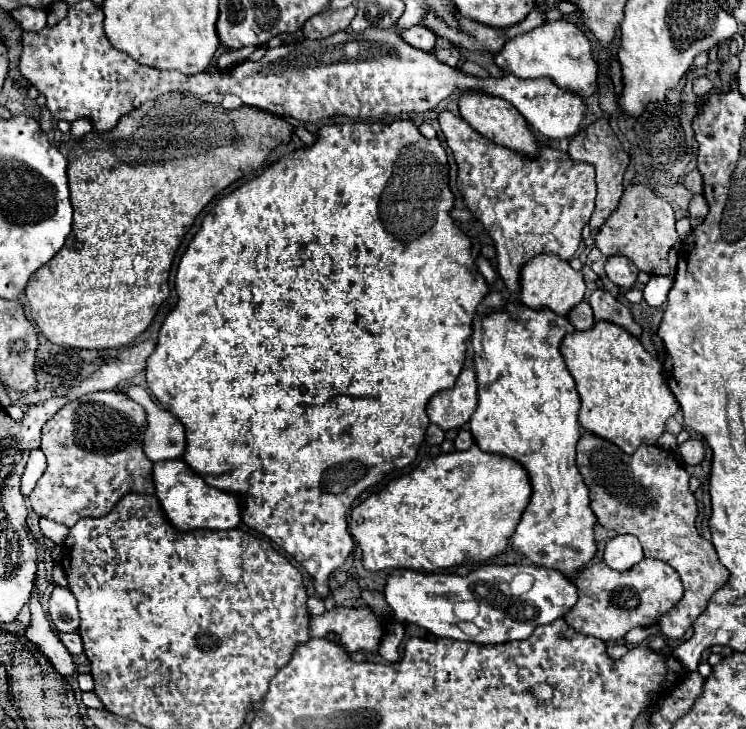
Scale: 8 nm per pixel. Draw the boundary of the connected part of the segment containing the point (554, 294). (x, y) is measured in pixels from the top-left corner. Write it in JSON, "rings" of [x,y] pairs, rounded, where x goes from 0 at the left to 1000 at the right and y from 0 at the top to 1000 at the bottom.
{"rings":[[[723,350],[714,353],[698,372],[698,413],[701,418],[725,427],[739,424],[741,429],[760,435],[765,421],[773,421],[784,407],[784,385],[776,372],[768,372],[760,358],[752,358],[744,350]]]}

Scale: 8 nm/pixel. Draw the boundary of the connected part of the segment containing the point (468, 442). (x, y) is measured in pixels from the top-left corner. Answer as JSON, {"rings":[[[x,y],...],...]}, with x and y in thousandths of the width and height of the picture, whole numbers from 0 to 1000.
{"rings":[[[623,586],[615,588],[615,597],[613,597],[613,602],[610,602],[607,608],[610,608],[610,616],[613,616],[613,619],[618,619],[618,616],[626,619],[626,616],[634,610],[634,597],[631,597],[631,591],[623,588]]]}

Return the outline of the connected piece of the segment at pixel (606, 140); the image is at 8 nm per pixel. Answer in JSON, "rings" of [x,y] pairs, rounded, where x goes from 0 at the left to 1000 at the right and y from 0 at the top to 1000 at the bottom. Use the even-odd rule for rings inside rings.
{"rings":[[[800,163],[798,169],[792,169],[784,180],[773,182],[771,188],[763,191],[763,215],[768,221],[782,221],[782,224],[792,224],[798,229],[798,248],[800,248],[800,276],[798,276],[798,289],[792,295],[790,311],[792,317],[800,317],[814,300],[816,295],[824,289],[832,267],[835,267],[835,240],[838,232],[843,226],[843,215],[838,213],[827,185],[822,182],[822,177],[816,174],[814,163]]]}

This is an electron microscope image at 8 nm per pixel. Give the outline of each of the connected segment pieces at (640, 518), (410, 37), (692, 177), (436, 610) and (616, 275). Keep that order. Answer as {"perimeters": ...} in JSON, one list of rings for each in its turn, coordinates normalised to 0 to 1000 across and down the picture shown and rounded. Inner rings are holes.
{"perimeters":[[[[782,591],[779,602],[773,608],[773,643],[782,654],[782,663],[790,671],[792,698],[800,706],[800,715],[808,723],[822,726],[827,731],[851,734],[859,742],[862,759],[867,764],[886,767],[886,770],[897,772],[913,789],[918,816],[905,830],[905,835],[894,838],[894,844],[889,844],[883,849],[883,866],[891,877],[913,877],[918,871],[918,866],[929,857],[929,852],[942,841],[953,816],[964,805],[969,805],[972,797],[977,794],[977,783],[975,783],[975,778],[966,775],[956,745],[945,742],[934,731],[934,723],[932,723],[934,687],[932,687],[932,679],[924,674],[924,654],[926,652],[921,649],[918,641],[910,641],[910,635],[905,635],[905,624],[899,619],[891,619],[881,610],[859,610],[851,621],[840,624],[827,610],[822,610],[819,605],[800,599],[800,597],[792,597],[790,591]]],[[[556,34],[556,37],[548,37],[546,43],[535,43],[535,51],[540,51],[540,56],[546,56],[551,64],[559,64],[567,70],[578,70],[583,62],[583,45],[567,34]]],[[[934,233],[925,236],[925,239],[922,239],[918,243],[917,254],[929,266],[941,266],[942,265],[944,257],[942,257],[941,241]]],[[[658,772],[631,783],[623,791],[602,786],[562,786],[551,781],[535,781],[519,794],[516,822],[524,830],[529,849],[538,855],[556,855],[572,863],[575,868],[597,877],[631,879],[642,885],[669,885],[682,879],[704,879],[709,877],[709,871],[717,866],[720,857],[733,857],[755,846],[755,841],[760,841],[773,824],[773,805],[768,797],[763,797],[755,786],[744,781],[717,778],[717,775]],[[693,786],[714,789],[717,800],[706,813],[688,819],[680,802]],[[618,822],[637,822],[642,827],[642,844],[637,849],[637,857],[642,857],[647,868],[639,874],[618,868],[618,863],[610,857],[607,827]]],[[[816,353],[811,361],[811,374],[814,380],[835,396],[846,396],[854,388],[854,366],[846,355],[840,353]]]]}

